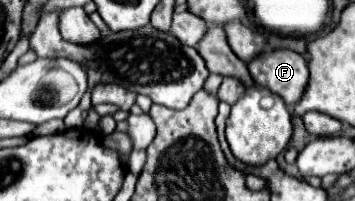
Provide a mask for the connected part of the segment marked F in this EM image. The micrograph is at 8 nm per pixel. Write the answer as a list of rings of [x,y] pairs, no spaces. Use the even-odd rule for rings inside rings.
[[[288,48],[264,52],[264,56],[248,64],[248,70],[258,86],[282,96],[288,106],[294,106],[302,98],[308,82],[306,58]]]

